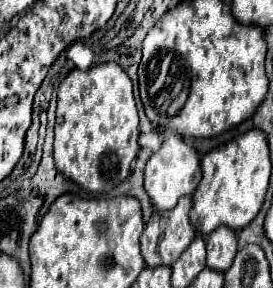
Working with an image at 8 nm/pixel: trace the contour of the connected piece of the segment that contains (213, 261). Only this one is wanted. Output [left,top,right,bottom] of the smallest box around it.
[205,228,237,272]

